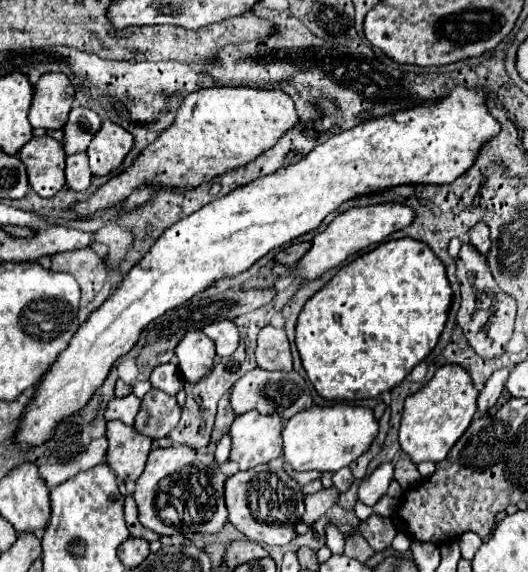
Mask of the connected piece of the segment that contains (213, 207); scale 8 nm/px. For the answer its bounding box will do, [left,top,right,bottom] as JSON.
[16,87,500,449]

